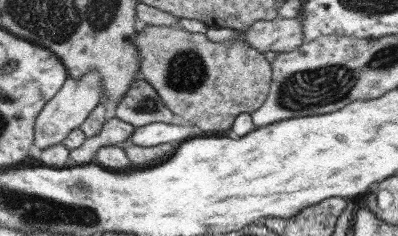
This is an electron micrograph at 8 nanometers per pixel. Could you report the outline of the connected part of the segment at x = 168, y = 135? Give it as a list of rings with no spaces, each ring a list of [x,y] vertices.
[[[152,122],[142,127],[136,127],[128,141],[136,147],[155,147],[170,141],[180,141],[194,131],[194,126],[174,125],[164,122]]]

